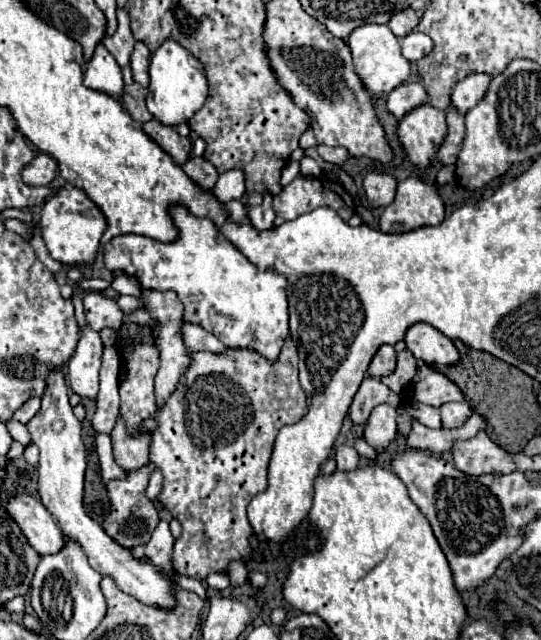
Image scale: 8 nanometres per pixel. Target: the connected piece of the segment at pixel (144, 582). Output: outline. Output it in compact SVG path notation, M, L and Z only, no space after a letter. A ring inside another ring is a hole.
M52 369L46 377L46 391L44 391L42 407L36 413L36 417L28 423L28 431L32 435L32 441L40 449L40 465L38 465L38 493L44 503L44 507L52 513L52 517L58 521L62 533L68 537L80 541L84 553L88 555L90 565L102 573L114 577L116 585L136 597L138 601L146 605L156 605L156 607L174 607L174 597L172 591L176 587L176 581L172 581L172 575L168 575L152 565L152 563L140 563L138 559L132 557L130 549L124 549L118 545L114 539L106 535L106 531L86 515L84 511L84 478L86 467L86 448L82 443L80 435L80 423L72 413L72 405L68 403L68 385L64 379L62 369ZM48 469L48 473L46 473ZM48 475L48 477L42 477Z

